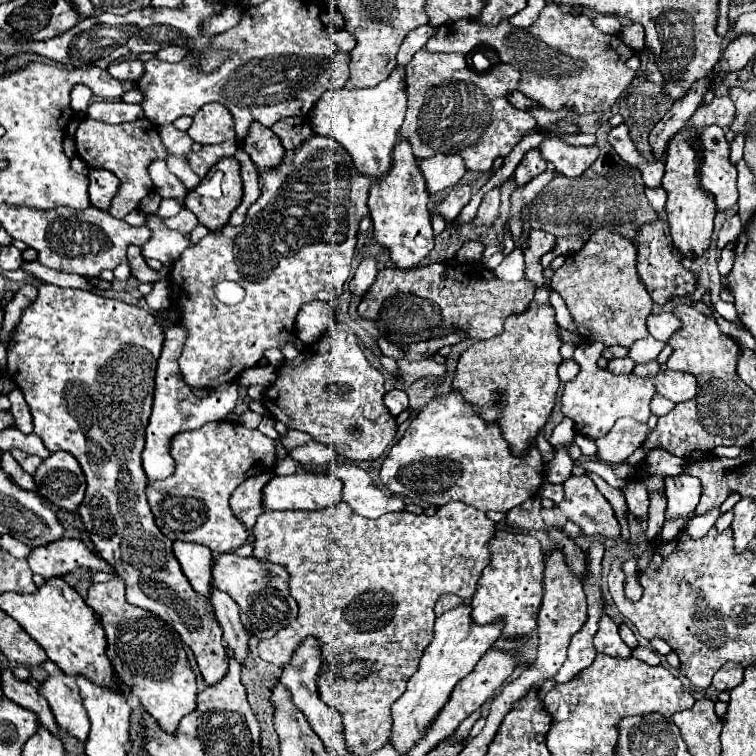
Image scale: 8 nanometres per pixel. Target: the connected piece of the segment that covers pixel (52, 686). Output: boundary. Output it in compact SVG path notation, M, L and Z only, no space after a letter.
M63 673L57 677L49 677L41 685L39 693L47 699L57 725L67 735L85 743L89 735L89 717L81 703L81 695L79 695L75 677L69 677Z

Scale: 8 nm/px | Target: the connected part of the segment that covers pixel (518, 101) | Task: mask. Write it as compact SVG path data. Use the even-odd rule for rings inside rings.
M515 91L515 93L511 93L509 95L509 101L517 107L517 109L535 109L535 107L539 107L539 103L537 101L533 101L533 99L527 99L523 93L519 93L519 91Z

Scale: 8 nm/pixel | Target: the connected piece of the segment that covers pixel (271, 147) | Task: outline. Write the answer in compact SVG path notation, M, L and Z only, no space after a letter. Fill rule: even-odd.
M259 123L251 125L251 131L247 131L247 139L241 139L239 147L251 157L251 161L261 171L279 165L285 153L279 137Z

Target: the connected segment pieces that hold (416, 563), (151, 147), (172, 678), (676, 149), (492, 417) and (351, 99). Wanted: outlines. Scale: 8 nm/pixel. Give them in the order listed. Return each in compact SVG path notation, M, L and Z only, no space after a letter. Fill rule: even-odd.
M295 473L289 477L273 477L263 489L263 505L273 511L263 511L259 515L253 527L255 539L251 555L259 561L277 563L287 569L289 593L299 605L299 617L271 639L259 641L259 657L285 667L299 643L307 635L315 635L323 651L323 663L337 659L337 663L347 665L353 657L371 661L379 675L369 675L365 681L335 679L329 683L325 677L317 681L321 699L343 717L349 751L355 755L371 755L387 743L391 733L391 705L407 689L407 681L417 671L417 663L433 637L433 607L437 599L443 593L455 593L465 601L473 597L481 571L491 563L489 543L495 537L497 527L485 513L459 501L439 507L431 517L413 515L409 511L387 513L379 519L359 517L351 507L347 507L347 503L341 503L341 487L343 483L339 483L335 475Z
M83 117L77 125L75 147L77 147L79 157L91 169L107 169L121 179L119 193L111 201L111 209L109 209L109 213L117 219L123 219L127 213L139 209L141 199L155 191L155 185L147 169L155 159L167 159L167 149L163 147L159 139L155 123L151 123L145 117L129 121L129 123L119 123L119 125L107 125L91 117Z
M119 577L91 585L87 591L87 603L101 617L107 637L107 657L121 683L139 697L145 711L163 731L175 733L179 721L197 707L195 673L189 665L181 635L157 615L127 603L125 583Z
M683 129L675 133L667 145L665 153L665 175L663 175L663 189L667 191L667 223L671 229L673 243L685 257L701 257L711 243L713 233L713 219L717 213L715 199L707 195L699 187L699 151L695 151L695 137L699 133L695 129Z
M531 301L523 313L515 313L515 315L509 315L509 319L505 319L503 335L495 339L479 341L461 353L453 389L463 393L463 397L479 409L485 421L497 421L501 425L503 437L511 445L511 451L515 457L527 451L529 443L535 441L537 433L543 429L543 425L547 423L551 415L551 409L555 405L555 395L561 383L557 377L557 367L563 361L559 353L561 345L563 341L559 335L559 325L555 321L555 309L549 303L541 305L541 303Z
M403 69L393 71L377 87L335 87L315 103L311 111L313 133L335 137L353 157L355 169L373 181L381 179L391 169L391 153L397 143L397 131L407 109Z

